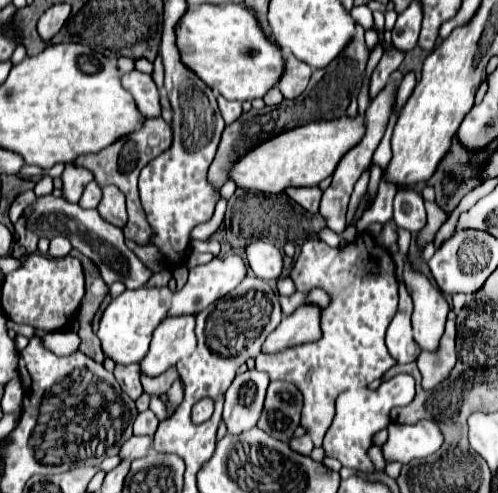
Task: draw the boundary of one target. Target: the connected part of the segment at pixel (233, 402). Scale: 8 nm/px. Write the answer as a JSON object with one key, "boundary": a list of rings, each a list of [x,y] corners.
{"boundary":[[[255,368],[235,376],[225,394],[223,410],[223,420],[227,424],[229,434],[245,432],[247,428],[253,428],[257,424],[259,412],[263,410],[267,384],[269,376]]]}

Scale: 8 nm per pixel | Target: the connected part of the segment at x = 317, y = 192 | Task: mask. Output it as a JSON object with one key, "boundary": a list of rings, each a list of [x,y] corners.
{"boundary":[[[299,186],[299,188],[285,188],[285,194],[293,198],[299,206],[303,206],[307,212],[315,214],[319,210],[323,190],[319,186]]]}

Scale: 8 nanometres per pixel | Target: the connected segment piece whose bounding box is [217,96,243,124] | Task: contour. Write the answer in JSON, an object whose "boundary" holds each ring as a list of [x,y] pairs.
{"boundary":[[[217,96],[217,102],[219,102],[219,110],[221,110],[221,116],[225,118],[225,124],[231,124],[235,122],[239,116],[241,116],[241,102],[227,102],[223,96]]]}

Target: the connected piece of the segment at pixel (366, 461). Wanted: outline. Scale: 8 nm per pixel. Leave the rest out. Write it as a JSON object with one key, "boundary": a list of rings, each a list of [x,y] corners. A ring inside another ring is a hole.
{"boundary":[[[399,374],[387,382],[383,382],[377,390],[371,388],[359,388],[359,390],[345,390],[337,398],[337,414],[335,420],[325,434],[323,450],[325,456],[337,458],[345,468],[353,468],[365,474],[373,474],[375,466],[371,458],[367,456],[369,448],[373,446],[373,436],[389,426],[389,412],[395,406],[405,406],[415,396],[415,380],[407,374]]]}

